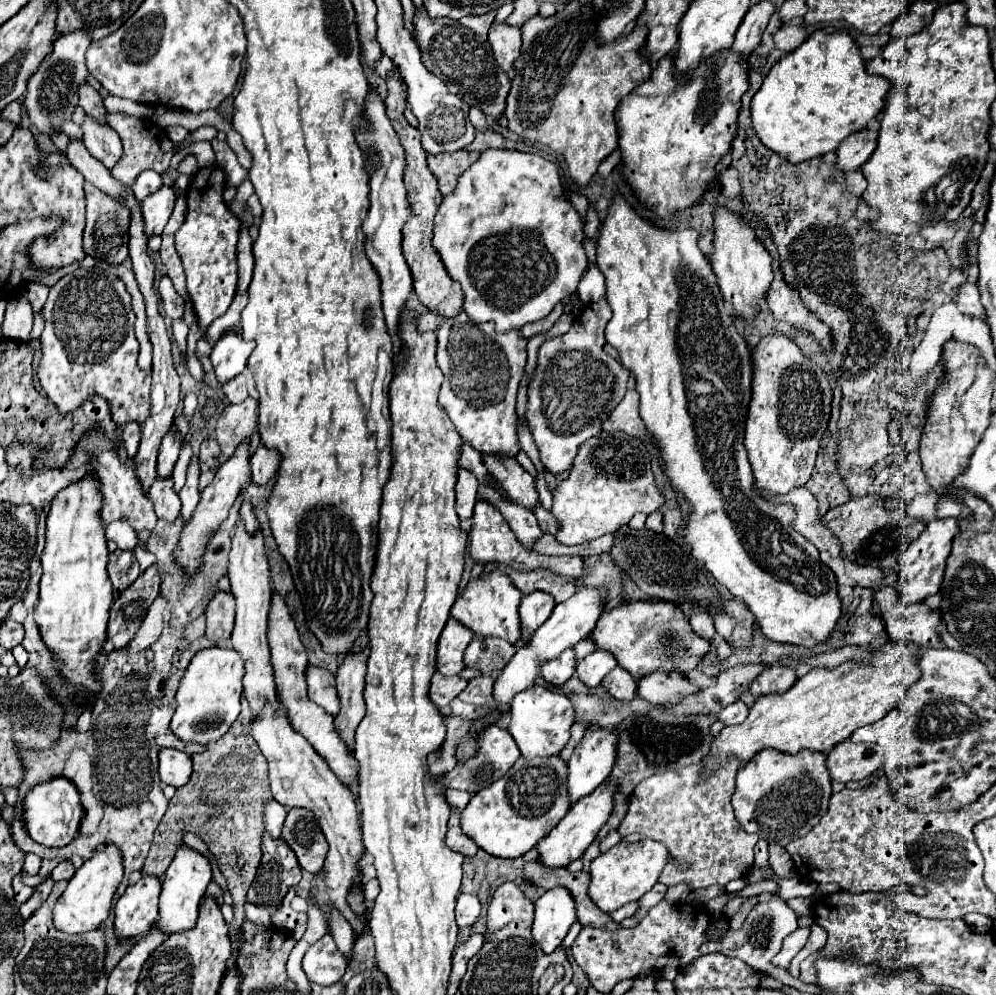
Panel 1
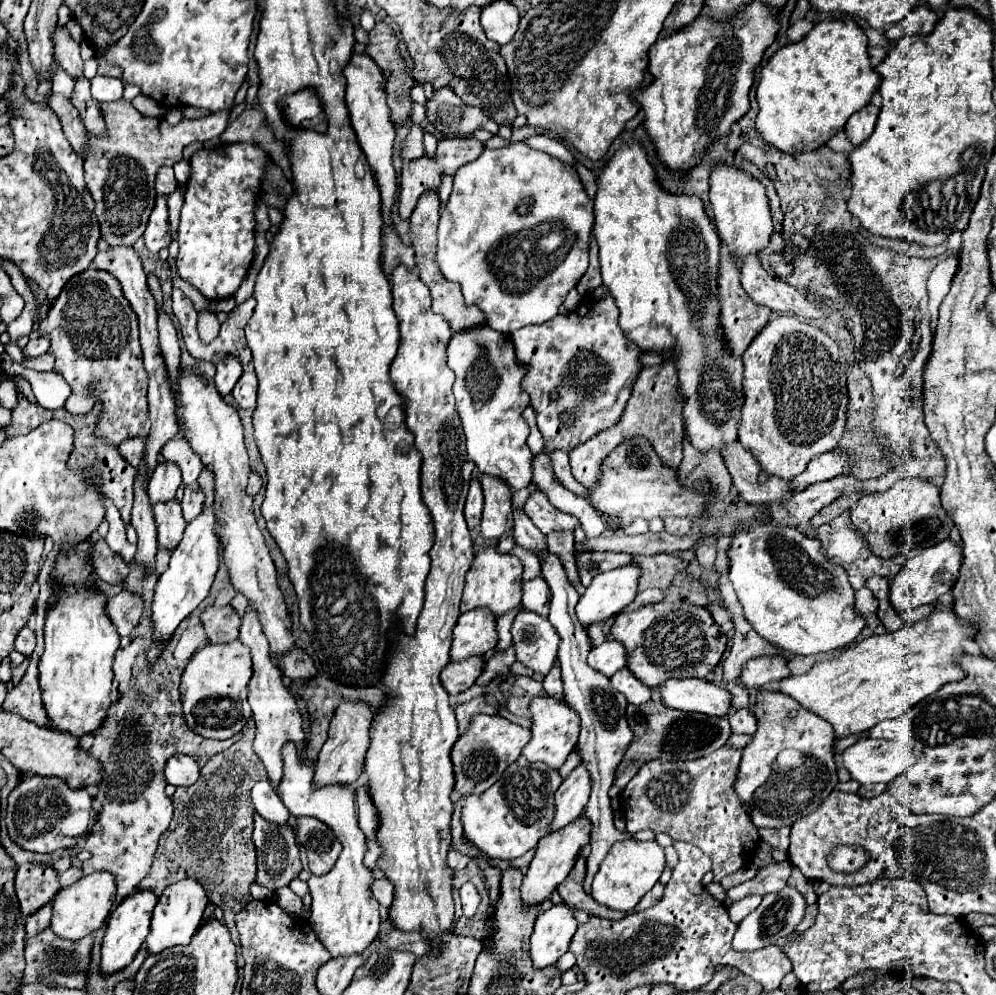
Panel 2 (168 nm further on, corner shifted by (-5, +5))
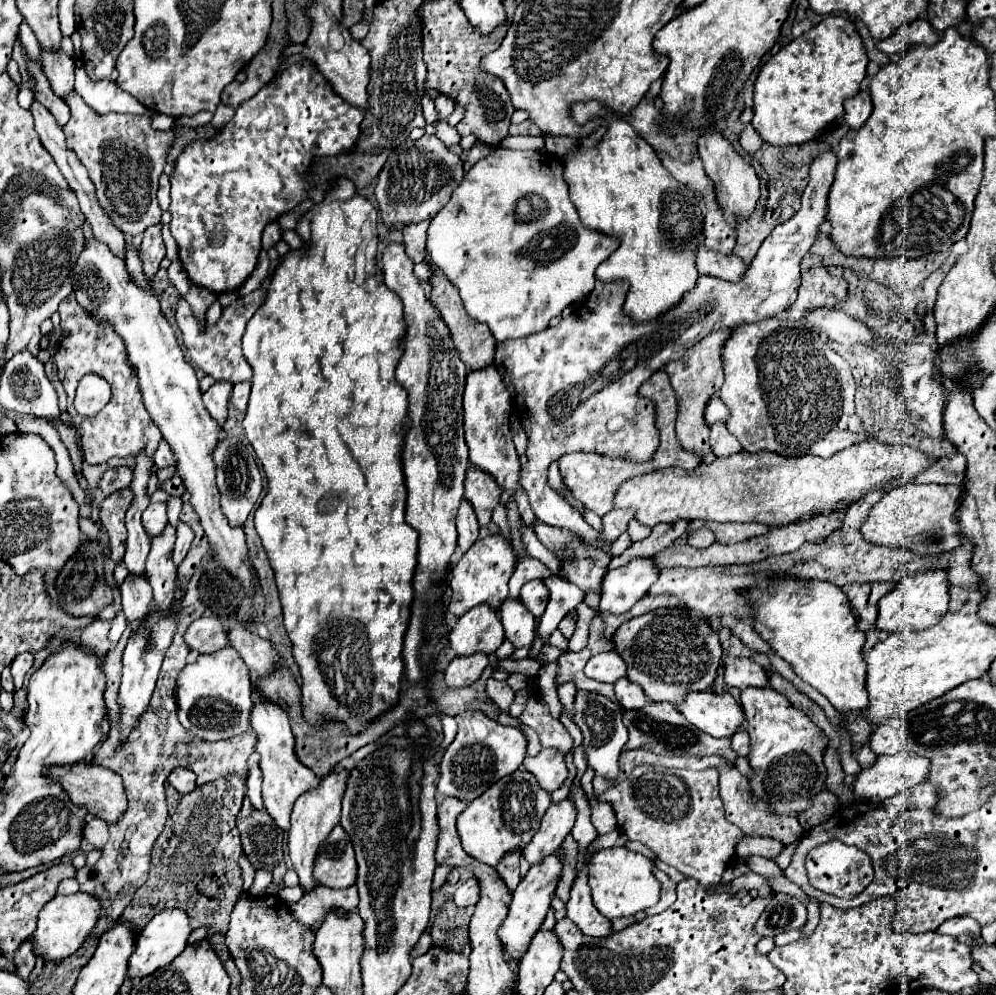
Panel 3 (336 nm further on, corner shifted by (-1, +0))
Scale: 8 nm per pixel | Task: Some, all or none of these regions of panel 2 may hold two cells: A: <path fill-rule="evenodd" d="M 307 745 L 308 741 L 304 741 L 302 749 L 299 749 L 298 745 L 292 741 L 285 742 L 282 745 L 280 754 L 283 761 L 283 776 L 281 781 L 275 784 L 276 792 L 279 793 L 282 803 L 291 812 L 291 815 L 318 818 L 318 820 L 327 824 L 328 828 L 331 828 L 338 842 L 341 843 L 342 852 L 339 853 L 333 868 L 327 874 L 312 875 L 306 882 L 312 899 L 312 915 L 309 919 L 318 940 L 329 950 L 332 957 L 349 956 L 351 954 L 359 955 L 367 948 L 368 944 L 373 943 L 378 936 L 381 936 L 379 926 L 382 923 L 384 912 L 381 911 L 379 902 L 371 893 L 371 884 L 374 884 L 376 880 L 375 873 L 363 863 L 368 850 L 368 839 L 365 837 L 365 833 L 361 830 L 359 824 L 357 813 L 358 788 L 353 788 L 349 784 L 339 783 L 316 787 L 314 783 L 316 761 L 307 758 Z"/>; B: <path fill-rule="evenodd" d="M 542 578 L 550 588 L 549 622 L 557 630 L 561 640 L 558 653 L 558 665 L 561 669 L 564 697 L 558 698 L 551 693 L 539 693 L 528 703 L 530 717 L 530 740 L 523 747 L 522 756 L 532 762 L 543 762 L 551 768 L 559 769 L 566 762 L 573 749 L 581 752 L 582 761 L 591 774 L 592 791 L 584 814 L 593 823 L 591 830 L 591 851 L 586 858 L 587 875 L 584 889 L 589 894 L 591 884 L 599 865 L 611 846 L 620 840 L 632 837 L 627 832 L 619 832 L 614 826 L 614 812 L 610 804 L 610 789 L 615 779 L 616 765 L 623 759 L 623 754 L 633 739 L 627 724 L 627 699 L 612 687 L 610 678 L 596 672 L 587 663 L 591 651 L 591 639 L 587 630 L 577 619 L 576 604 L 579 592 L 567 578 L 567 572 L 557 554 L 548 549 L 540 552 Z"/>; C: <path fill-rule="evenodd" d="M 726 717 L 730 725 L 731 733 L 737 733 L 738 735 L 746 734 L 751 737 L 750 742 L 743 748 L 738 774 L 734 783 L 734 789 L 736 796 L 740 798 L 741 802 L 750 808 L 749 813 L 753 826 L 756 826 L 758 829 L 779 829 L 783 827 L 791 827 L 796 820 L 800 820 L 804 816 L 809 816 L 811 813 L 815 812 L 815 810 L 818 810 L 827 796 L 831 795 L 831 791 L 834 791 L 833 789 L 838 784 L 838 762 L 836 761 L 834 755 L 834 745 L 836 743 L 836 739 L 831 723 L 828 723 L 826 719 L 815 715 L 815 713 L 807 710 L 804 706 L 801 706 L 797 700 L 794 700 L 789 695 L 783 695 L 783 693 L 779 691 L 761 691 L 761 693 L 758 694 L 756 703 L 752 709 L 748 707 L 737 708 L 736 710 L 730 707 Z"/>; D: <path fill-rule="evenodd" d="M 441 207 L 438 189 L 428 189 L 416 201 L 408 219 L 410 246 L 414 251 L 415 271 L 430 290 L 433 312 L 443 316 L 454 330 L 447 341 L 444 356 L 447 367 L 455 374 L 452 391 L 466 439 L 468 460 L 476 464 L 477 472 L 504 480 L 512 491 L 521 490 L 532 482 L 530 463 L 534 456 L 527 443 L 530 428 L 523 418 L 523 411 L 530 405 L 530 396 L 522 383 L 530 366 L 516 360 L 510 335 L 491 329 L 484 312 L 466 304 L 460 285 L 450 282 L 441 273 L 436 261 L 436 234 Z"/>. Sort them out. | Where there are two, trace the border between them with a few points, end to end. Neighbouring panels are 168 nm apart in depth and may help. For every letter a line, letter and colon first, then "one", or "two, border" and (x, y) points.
A: one
B: two, border (563, 697), (579, 715), (580, 728), (575, 744), (576, 748)
C: two, border (752, 709), (756, 718), (756, 730), (751, 737)
D: two, border (485, 323), (482, 322), (470, 327), (464, 327), (454, 332)

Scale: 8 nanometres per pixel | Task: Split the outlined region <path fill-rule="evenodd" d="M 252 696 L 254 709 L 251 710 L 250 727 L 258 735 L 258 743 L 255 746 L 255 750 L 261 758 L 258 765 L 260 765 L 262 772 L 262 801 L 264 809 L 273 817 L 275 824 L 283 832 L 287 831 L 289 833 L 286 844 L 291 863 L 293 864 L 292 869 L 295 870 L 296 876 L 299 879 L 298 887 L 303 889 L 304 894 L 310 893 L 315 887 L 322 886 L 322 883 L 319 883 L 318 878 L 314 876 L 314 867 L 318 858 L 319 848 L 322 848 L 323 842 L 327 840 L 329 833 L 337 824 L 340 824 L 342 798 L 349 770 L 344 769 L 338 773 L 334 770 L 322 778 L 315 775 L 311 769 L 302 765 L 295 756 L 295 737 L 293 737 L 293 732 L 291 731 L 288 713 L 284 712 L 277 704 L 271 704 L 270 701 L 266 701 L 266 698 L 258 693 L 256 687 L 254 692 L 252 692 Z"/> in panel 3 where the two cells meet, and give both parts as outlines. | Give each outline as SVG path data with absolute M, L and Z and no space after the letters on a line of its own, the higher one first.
M254 688L252 692L254 709L251 710L251 725L257 735L258 743L255 750L260 755L259 764L262 772L262 801L264 809L273 817L275 824L283 832L289 832L290 817L293 806L299 796L307 792L314 792L319 787L321 778L311 769L302 765L295 756L295 737L291 731L288 713L277 704L271 704Z
M344 769L340 772L335 770L326 777L321 778L319 787L314 792L307 792L299 796L295 801L290 817L289 836L286 840L291 863L298 876L298 887L303 889L303 893L310 893L315 887L322 886L318 878L314 876L314 867L318 858L319 848L327 840L329 833L340 824L342 811L342 798L344 786L348 777L349 770Z

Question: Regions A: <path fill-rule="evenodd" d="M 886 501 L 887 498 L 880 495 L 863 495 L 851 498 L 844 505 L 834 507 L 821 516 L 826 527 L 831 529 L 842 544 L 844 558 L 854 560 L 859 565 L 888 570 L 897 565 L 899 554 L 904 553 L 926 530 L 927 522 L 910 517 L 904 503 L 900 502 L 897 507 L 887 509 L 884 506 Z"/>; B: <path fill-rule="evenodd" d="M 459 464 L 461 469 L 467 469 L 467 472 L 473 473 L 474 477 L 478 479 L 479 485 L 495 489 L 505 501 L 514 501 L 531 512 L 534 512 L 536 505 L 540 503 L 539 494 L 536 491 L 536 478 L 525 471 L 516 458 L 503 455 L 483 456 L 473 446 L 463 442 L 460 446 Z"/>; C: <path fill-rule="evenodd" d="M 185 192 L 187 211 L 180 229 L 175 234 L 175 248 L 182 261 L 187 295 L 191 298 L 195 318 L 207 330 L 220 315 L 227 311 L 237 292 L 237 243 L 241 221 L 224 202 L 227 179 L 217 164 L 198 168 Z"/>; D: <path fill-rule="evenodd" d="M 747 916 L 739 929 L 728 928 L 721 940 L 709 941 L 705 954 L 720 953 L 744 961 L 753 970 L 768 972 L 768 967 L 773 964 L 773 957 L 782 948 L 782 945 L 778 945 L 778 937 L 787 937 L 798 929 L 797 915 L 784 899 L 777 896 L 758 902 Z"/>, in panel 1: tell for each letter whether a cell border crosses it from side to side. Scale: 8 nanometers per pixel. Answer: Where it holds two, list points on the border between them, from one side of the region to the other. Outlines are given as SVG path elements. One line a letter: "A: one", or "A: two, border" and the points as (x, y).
A: one
B: two, border (483, 456), (482, 461), (487, 470), (498, 481), (511, 500)
C: one
D: one

